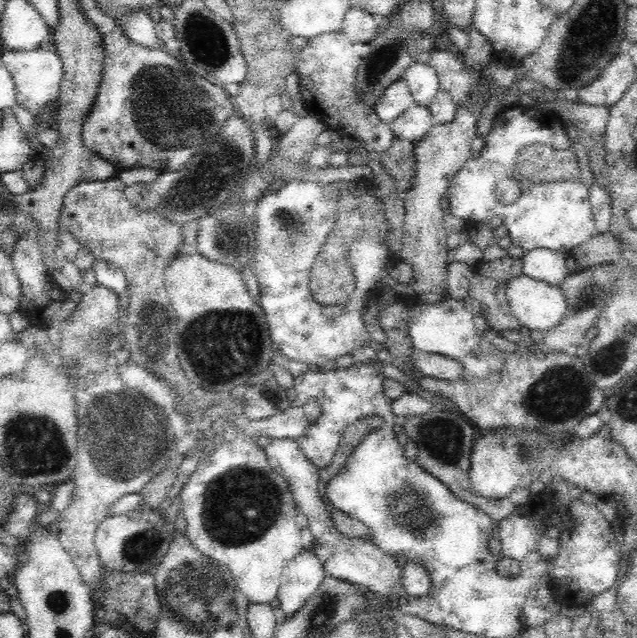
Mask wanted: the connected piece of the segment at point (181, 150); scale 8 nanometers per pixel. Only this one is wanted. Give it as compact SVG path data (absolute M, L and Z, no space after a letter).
M115 29L109 32L109 34L104 34L102 45L104 48L102 79L94 103L83 123L83 146L89 148L93 153L99 154L104 160L107 160L110 164L119 168L120 171L133 168L149 168L157 170L160 173L177 172L177 170L181 170L181 168L191 160L191 156L193 156L197 150L203 150L205 144L213 142L213 132L215 132L215 136L217 136L217 132L219 132L219 130L225 126L225 122L229 120L229 96L223 92L223 90L225 90L224 87L219 88L219 86L215 86L215 84L203 80L201 76L189 72L181 61L165 52L165 50L141 46L129 40L121 29Z

